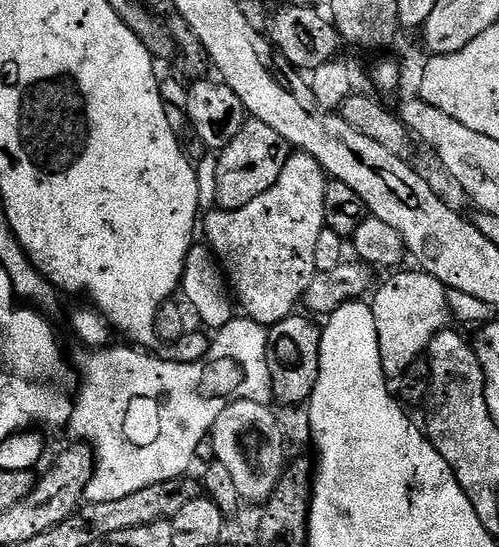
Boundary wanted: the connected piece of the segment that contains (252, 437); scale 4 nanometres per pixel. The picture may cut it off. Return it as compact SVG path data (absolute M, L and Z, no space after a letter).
M234 400L225 406L225 410L221 410L217 422L211 428L209 448L211 444L215 451L214 459L225 466L225 470L229 470L244 501L266 502L289 463L289 455L283 449L283 428L271 410L268 405L252 400Z

